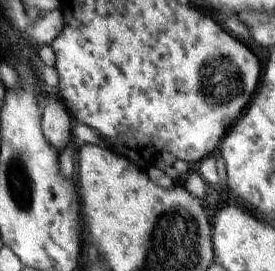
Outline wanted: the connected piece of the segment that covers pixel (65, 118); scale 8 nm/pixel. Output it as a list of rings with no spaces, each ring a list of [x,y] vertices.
[[[47,91],[41,99],[41,105],[43,134],[45,134],[47,142],[61,152],[67,146],[67,142],[73,140],[72,116],[54,92]]]

